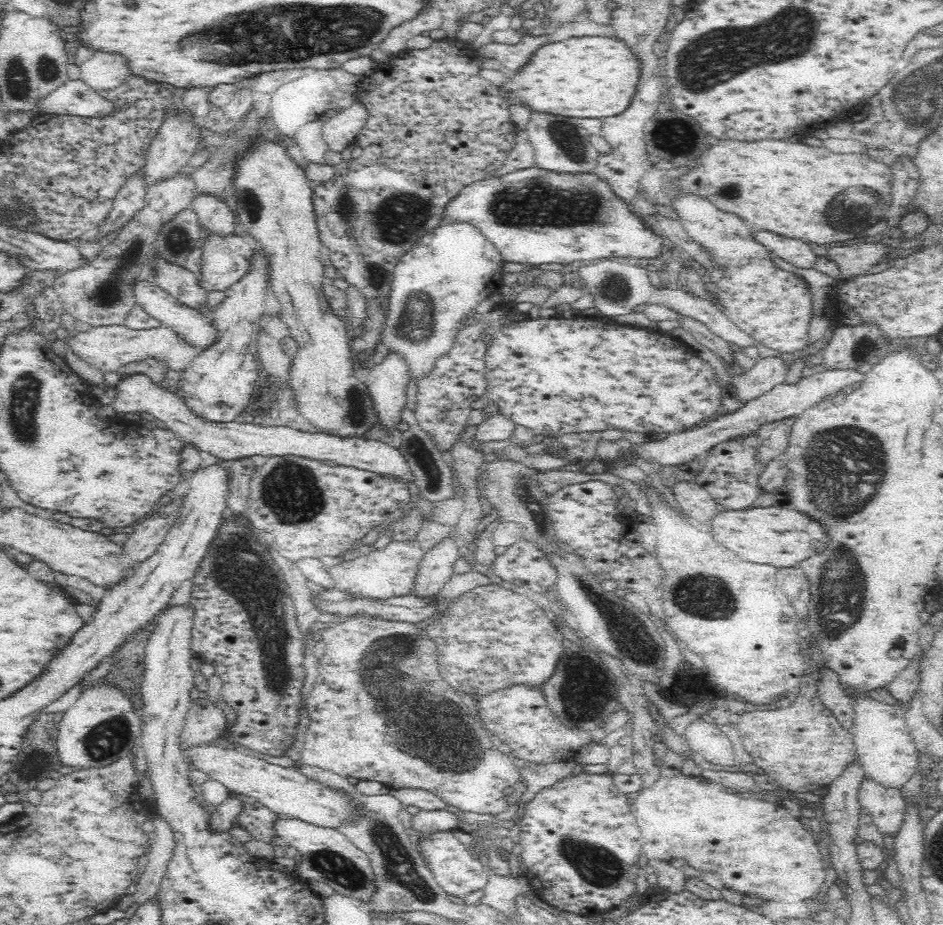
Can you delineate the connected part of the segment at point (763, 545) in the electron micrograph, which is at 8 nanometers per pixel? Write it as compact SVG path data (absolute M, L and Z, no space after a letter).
M778 496L761 501L743 510L720 509L709 525L716 538L736 554L746 554L748 560L772 564L772 566L794 566L796 562L810 558L828 540L826 526L820 520L810 518L800 510L786 510L774 506Z

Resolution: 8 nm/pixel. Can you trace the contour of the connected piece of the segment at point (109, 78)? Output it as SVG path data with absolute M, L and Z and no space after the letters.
M108 52L78 55L74 68L75 78L101 93L113 92L131 77L124 60Z

